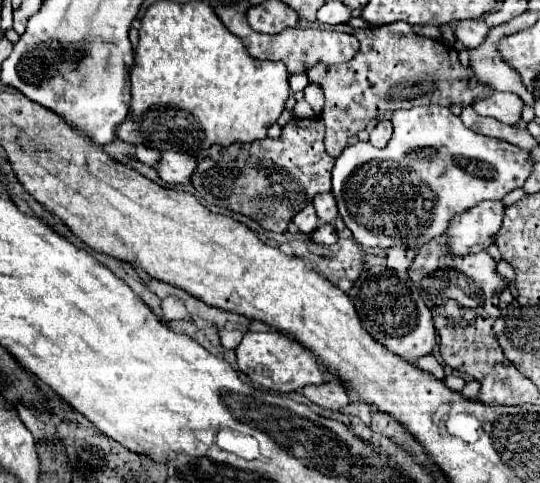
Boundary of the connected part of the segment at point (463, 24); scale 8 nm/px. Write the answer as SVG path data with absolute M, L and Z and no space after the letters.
M455 21L455 37L467 49L477 49L487 35L489 27L485 21Z

